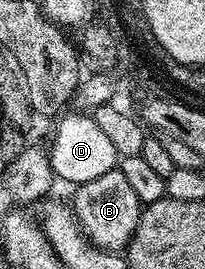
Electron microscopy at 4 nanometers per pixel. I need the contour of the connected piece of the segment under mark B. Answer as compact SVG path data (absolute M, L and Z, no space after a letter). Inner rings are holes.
M118 167L105 171L105 175L97 175L97 179L89 179L89 183L74 186L75 201L73 208L83 234L99 249L110 253L126 250L133 239L133 231L137 231L141 202L129 187L125 175L121 175Z

